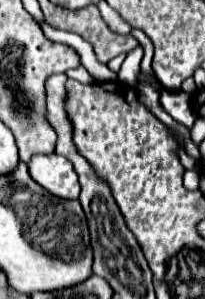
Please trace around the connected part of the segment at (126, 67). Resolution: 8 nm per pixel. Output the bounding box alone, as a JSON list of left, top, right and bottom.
[119,47,141,87]

